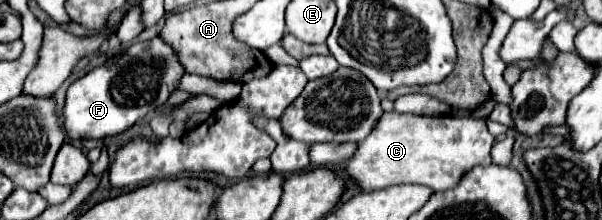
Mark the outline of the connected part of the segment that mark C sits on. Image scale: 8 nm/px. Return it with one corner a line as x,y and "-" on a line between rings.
386,111
380,117
380,123
370,131
370,135
358,143
356,153
352,159
344,161
344,173
350,175
362,191
374,191
390,185
412,183
412,185
426,185
432,191
446,191
448,187
456,187
460,177
476,165
490,165
490,149
494,137
486,129
486,121
472,119
472,117
424,117
414,113
398,113

